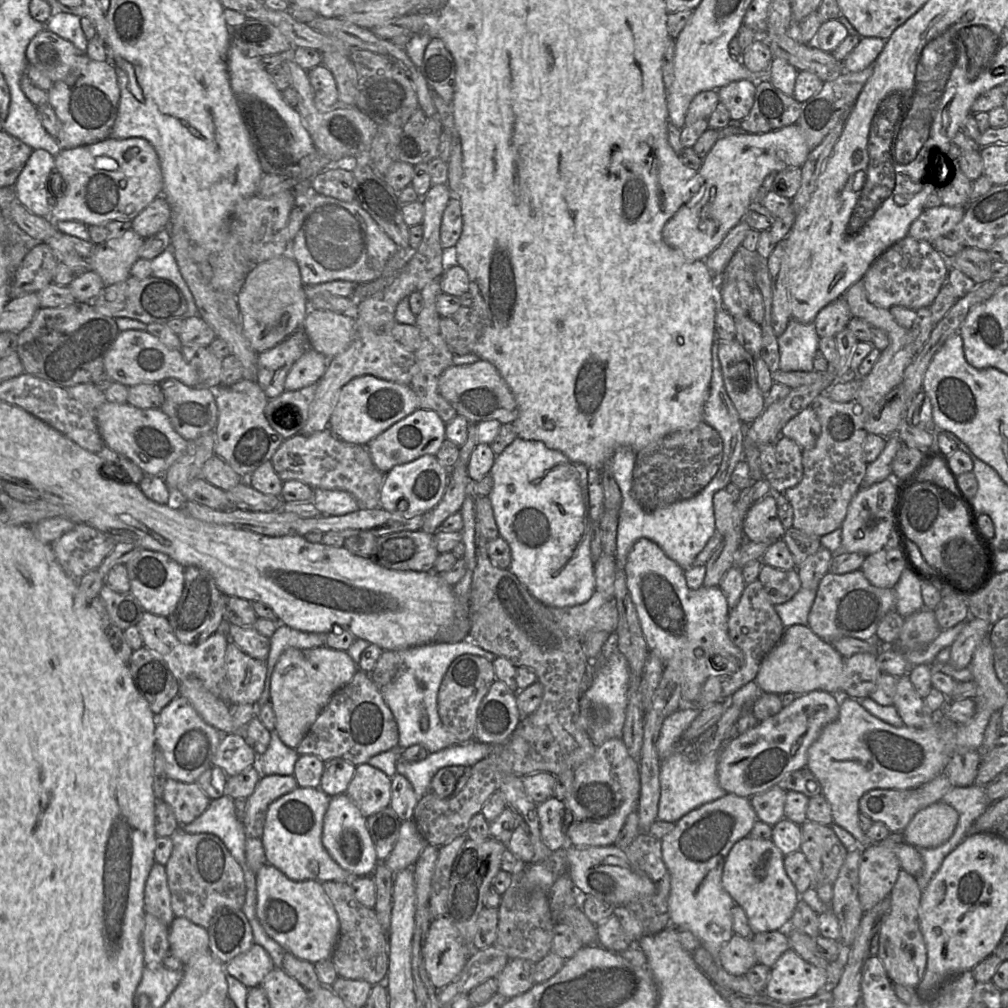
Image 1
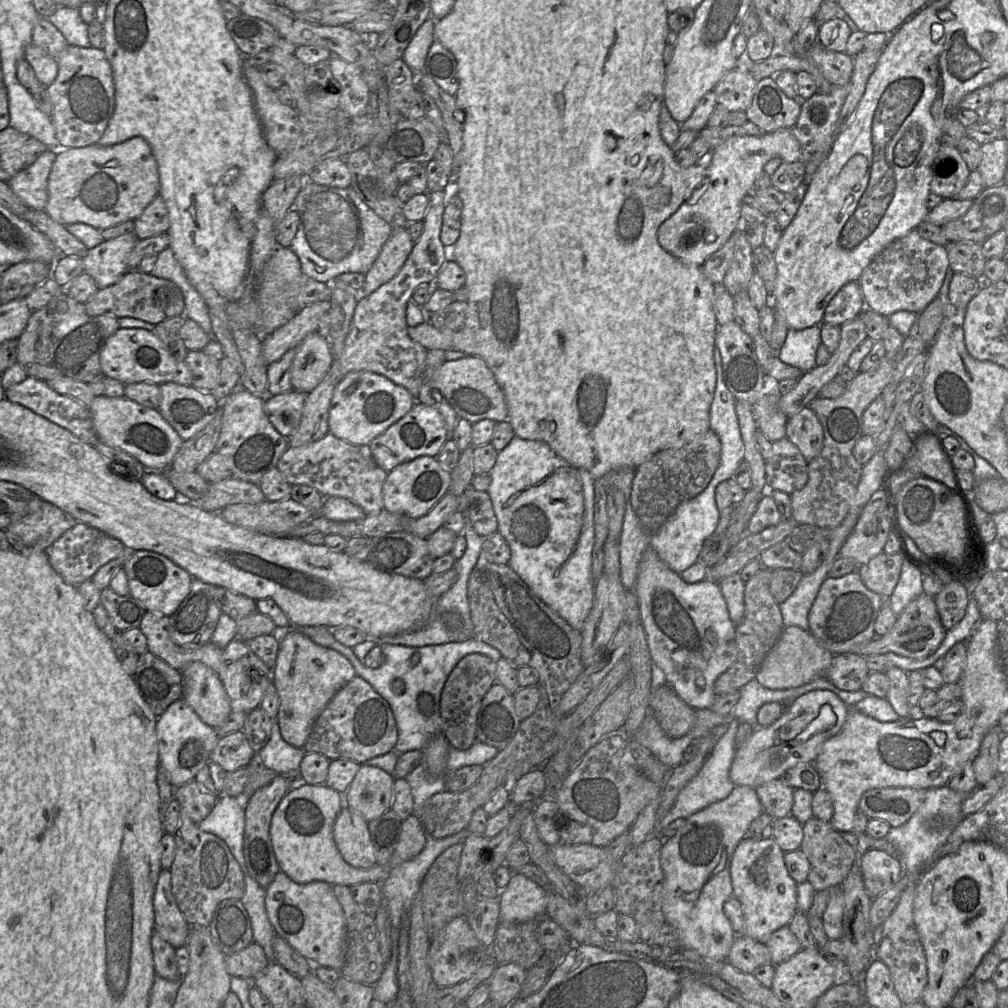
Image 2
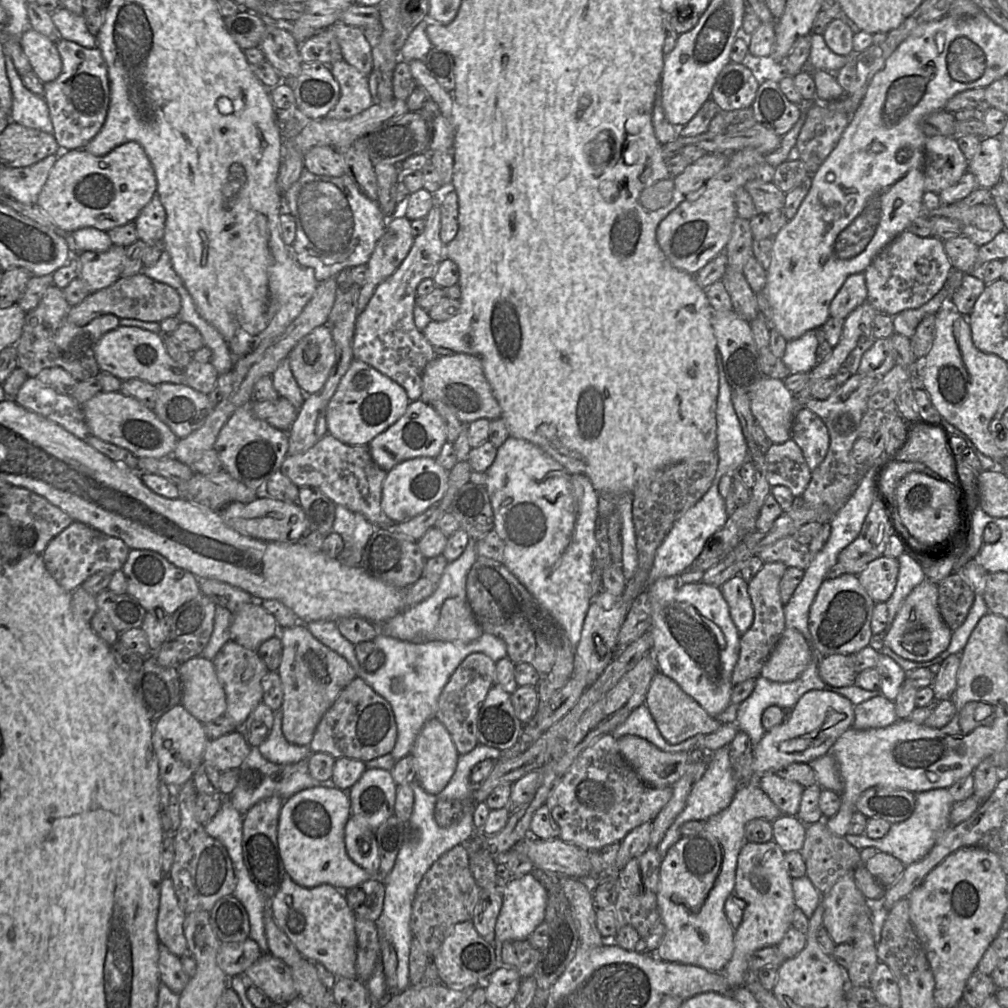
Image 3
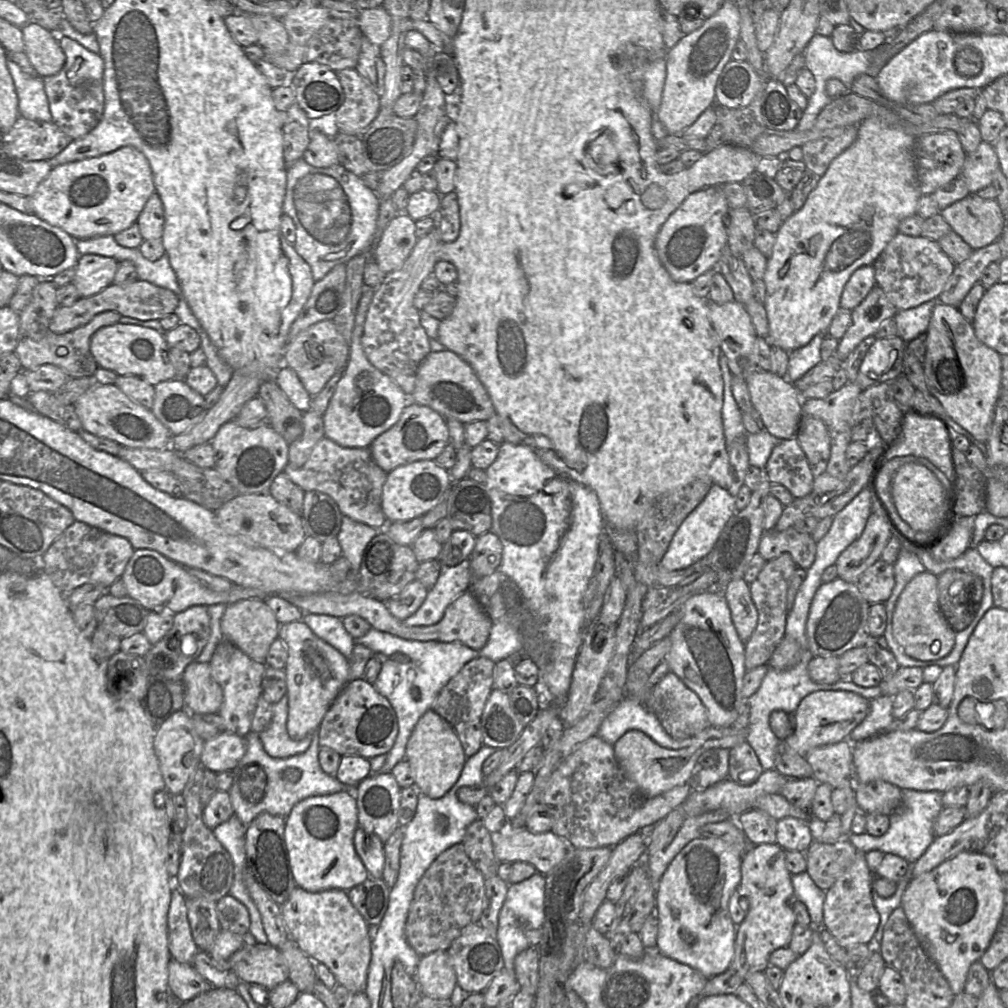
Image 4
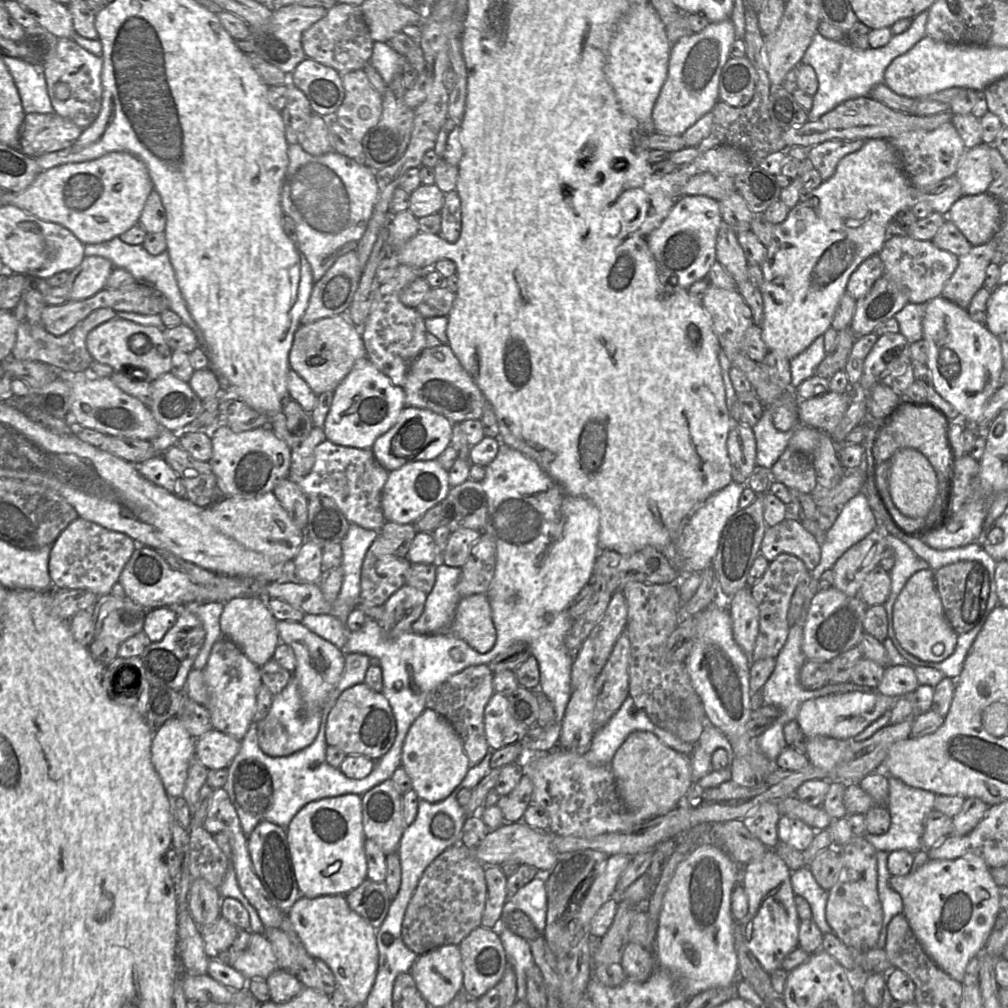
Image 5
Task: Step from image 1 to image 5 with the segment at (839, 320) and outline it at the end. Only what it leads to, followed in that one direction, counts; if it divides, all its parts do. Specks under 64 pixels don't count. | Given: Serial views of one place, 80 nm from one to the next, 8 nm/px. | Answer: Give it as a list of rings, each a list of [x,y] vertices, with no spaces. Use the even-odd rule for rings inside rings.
[[[875,254],[863,261],[851,274],[846,292],[855,300],[865,296],[873,284],[884,274],[884,264],[879,256]]]

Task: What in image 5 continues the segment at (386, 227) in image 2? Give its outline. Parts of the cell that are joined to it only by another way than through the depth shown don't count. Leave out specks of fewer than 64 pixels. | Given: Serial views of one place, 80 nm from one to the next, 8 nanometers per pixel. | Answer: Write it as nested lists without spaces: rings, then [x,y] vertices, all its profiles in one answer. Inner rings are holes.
[[[288,144],[289,164],[281,190],[281,208],[296,225],[297,247],[308,261],[314,283],[319,281],[341,255],[356,250],[372,216],[378,197],[375,171],[338,152],[313,156],[297,144]]]

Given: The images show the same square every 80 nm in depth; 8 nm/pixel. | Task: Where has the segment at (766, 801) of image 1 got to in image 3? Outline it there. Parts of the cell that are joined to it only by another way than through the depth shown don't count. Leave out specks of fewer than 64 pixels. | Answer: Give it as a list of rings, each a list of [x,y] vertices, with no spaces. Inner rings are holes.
[[[767,773],[758,777],[757,785],[772,800],[782,815],[797,815],[803,786],[785,780],[776,773]]]

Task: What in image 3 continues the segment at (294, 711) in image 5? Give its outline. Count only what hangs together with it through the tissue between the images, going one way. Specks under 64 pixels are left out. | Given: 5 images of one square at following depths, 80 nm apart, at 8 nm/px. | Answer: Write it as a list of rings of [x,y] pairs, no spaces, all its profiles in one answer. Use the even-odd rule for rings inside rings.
[[[281,709],[274,711],[273,727],[266,740],[259,746],[261,755],[271,763],[286,765],[308,759],[312,753],[309,746],[289,743],[282,732]]]

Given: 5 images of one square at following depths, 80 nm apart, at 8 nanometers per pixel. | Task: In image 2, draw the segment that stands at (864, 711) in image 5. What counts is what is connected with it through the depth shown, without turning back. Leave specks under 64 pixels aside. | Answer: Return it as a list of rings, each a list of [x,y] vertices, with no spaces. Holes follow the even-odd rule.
[[[827,689],[812,690],[799,696],[775,722],[767,727],[756,727],[750,738],[736,748],[729,772],[731,781],[735,786],[756,788],[765,782],[779,778],[787,769],[799,763],[814,763],[824,742],[836,735],[843,727],[849,710],[850,707]]]

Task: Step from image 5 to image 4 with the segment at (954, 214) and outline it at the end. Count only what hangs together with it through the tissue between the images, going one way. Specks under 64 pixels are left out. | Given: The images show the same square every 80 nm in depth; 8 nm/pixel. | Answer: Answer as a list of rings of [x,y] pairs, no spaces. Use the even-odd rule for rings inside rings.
[[[971,193],[939,213],[949,223],[952,230],[960,235],[973,250],[997,241],[1002,235],[1005,226],[1005,216],[996,199],[983,199]]]

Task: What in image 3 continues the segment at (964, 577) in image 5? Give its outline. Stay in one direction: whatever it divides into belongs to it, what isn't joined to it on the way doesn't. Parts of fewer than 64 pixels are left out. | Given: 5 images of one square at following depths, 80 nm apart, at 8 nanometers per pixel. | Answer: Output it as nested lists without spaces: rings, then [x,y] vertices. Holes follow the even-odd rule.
[[[952,573],[938,584],[938,609],[952,631],[964,623],[974,597],[972,588],[956,573]]]

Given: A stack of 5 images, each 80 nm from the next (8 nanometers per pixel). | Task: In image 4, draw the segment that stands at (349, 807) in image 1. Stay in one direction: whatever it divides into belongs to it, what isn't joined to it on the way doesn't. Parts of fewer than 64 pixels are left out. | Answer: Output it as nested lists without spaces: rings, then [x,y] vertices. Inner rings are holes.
[[[358,826],[354,834],[354,846],[369,873],[369,878],[381,879],[385,857],[380,838]]]

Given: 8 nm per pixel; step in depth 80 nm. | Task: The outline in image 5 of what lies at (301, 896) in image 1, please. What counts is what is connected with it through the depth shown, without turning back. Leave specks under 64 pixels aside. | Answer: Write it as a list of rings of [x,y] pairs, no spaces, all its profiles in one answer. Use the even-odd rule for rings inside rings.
[[[343,895],[317,898],[300,897],[285,915],[291,921],[307,953],[324,961],[332,971],[336,986],[351,1005],[365,1003],[375,981],[378,968],[376,930],[355,913]]]

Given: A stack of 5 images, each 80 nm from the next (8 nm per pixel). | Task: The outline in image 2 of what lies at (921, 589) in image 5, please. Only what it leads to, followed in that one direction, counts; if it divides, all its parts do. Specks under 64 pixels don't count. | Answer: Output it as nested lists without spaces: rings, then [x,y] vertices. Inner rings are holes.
[[[922,593],[905,607],[887,634],[876,636],[870,642],[860,645],[857,654],[868,656],[892,652],[911,659],[924,659],[936,652],[946,633],[947,630],[942,625],[937,611],[935,598]]]

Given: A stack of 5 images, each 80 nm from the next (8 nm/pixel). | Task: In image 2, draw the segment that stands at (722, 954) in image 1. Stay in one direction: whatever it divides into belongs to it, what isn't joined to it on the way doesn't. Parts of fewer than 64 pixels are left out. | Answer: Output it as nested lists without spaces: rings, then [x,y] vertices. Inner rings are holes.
[[[737,935],[726,961],[741,972],[753,972],[761,965],[771,964],[771,954],[766,945],[746,935]]]

